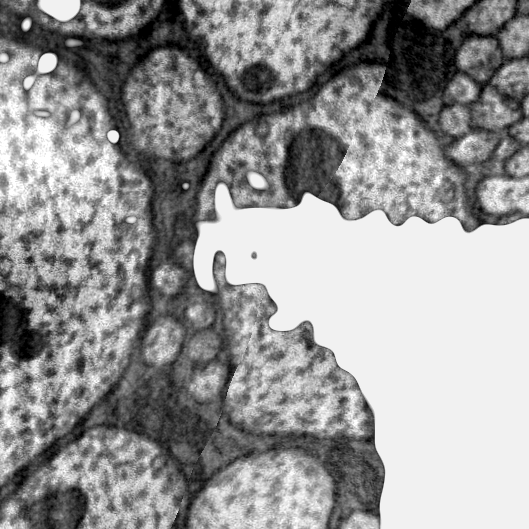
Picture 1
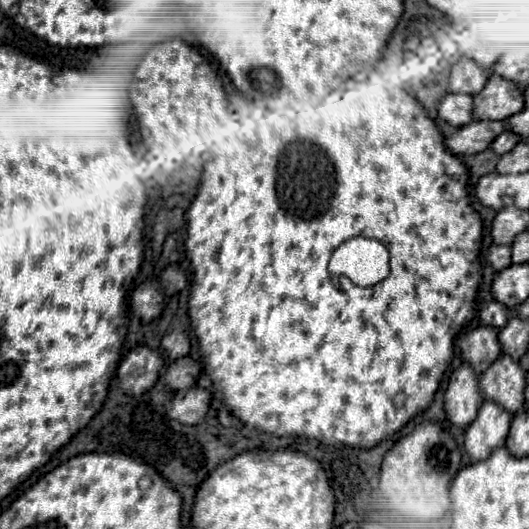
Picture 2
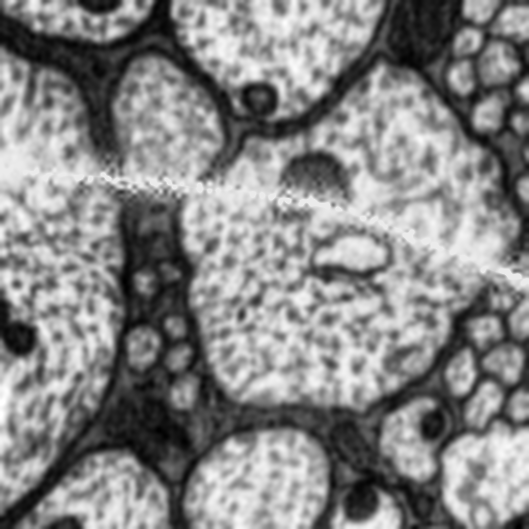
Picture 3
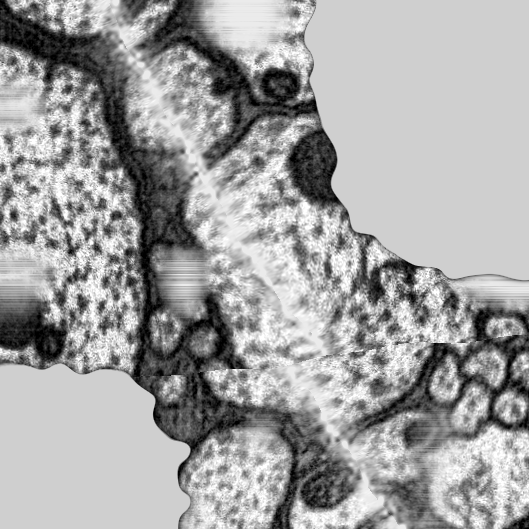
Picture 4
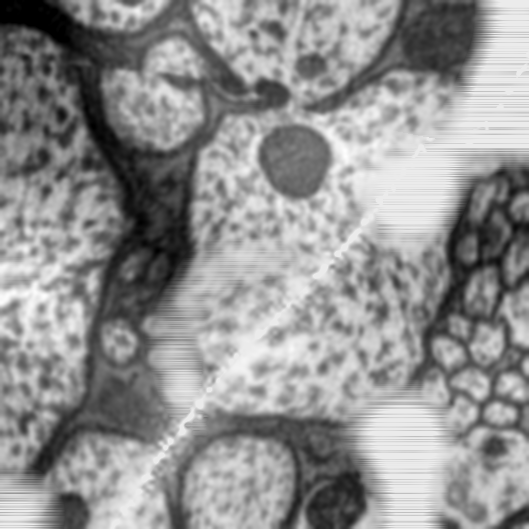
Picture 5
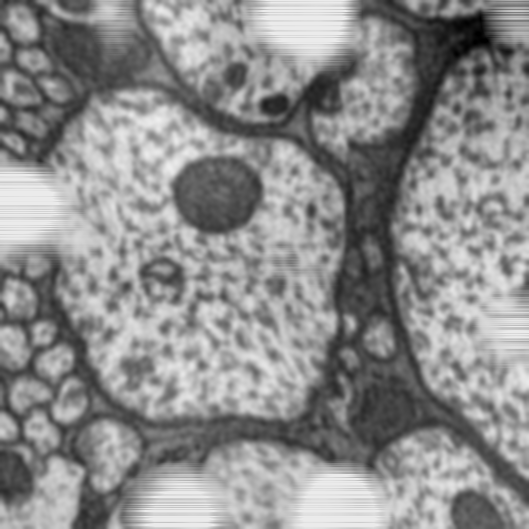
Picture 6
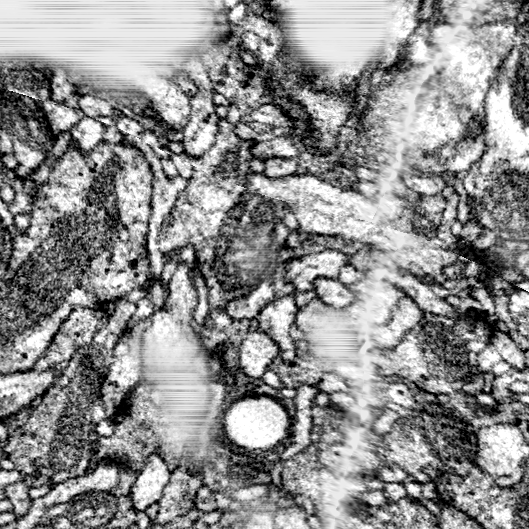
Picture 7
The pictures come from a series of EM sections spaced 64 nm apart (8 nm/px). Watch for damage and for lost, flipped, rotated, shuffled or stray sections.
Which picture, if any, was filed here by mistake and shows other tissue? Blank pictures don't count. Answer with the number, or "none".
7

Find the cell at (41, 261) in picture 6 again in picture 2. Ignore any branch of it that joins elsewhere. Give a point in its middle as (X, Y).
(498, 258)

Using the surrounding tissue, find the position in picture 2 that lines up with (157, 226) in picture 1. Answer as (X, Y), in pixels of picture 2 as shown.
(148, 245)

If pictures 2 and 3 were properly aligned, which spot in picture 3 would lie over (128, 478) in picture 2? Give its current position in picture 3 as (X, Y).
(129, 478)

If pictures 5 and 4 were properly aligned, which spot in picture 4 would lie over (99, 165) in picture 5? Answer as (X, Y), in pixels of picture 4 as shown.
(112, 158)

